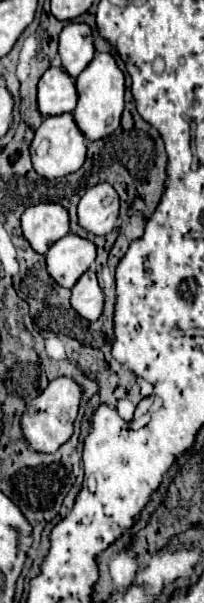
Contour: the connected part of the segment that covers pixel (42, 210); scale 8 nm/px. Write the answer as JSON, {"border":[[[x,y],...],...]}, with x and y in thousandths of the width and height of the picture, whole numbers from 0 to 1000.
{"border":[[[265,337],[157,340],[108,353],[98,380],[147,410],[216,423],[255,403],[333,390],[333,350]]]}

